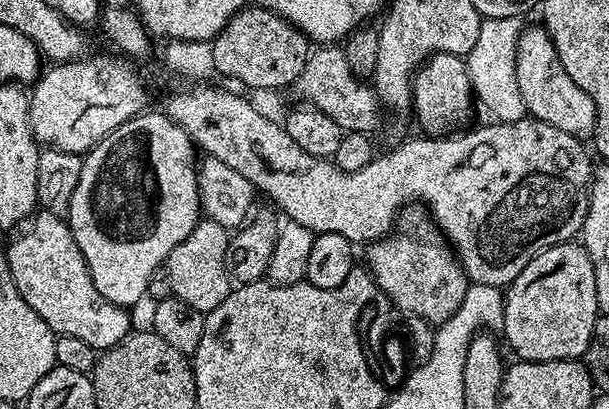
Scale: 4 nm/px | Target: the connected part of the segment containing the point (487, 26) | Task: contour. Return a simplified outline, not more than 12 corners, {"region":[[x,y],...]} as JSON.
{"region":[[483,19],[464,57],[491,120],[528,115],[516,81],[522,19]]}

